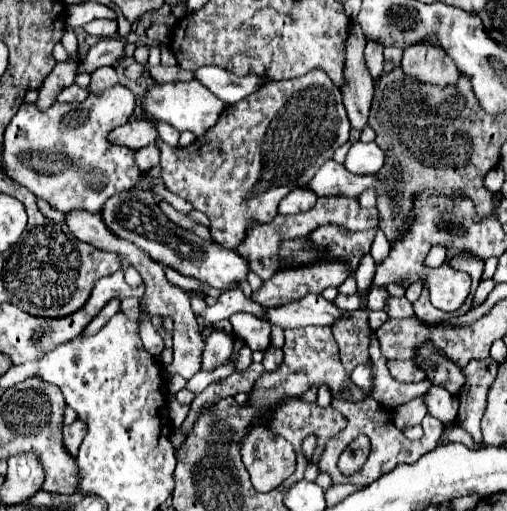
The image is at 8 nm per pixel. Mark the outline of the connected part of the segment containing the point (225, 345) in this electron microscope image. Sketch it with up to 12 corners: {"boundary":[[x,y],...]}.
{"boundary":[[212,332],[202,352],[202,372],[232,356],[232,336]]}

